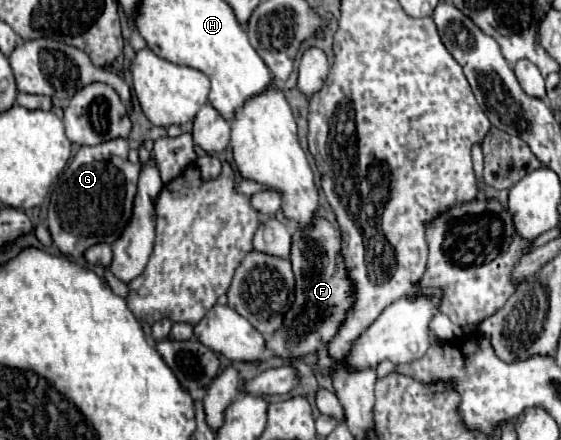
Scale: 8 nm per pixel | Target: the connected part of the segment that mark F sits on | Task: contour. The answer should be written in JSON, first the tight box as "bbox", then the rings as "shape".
{"bbox":[267,216,351,360],"shape":[[[319,216],[311,228],[297,228],[293,232],[289,260],[295,272],[295,304],[285,314],[283,326],[267,340],[267,348],[281,358],[293,360],[313,354],[319,346],[331,340],[331,334],[335,334],[339,326],[339,318],[343,318],[343,314],[347,314],[347,306],[351,306],[351,298],[347,298],[351,282],[347,282],[347,272],[343,266],[339,230]]]}

